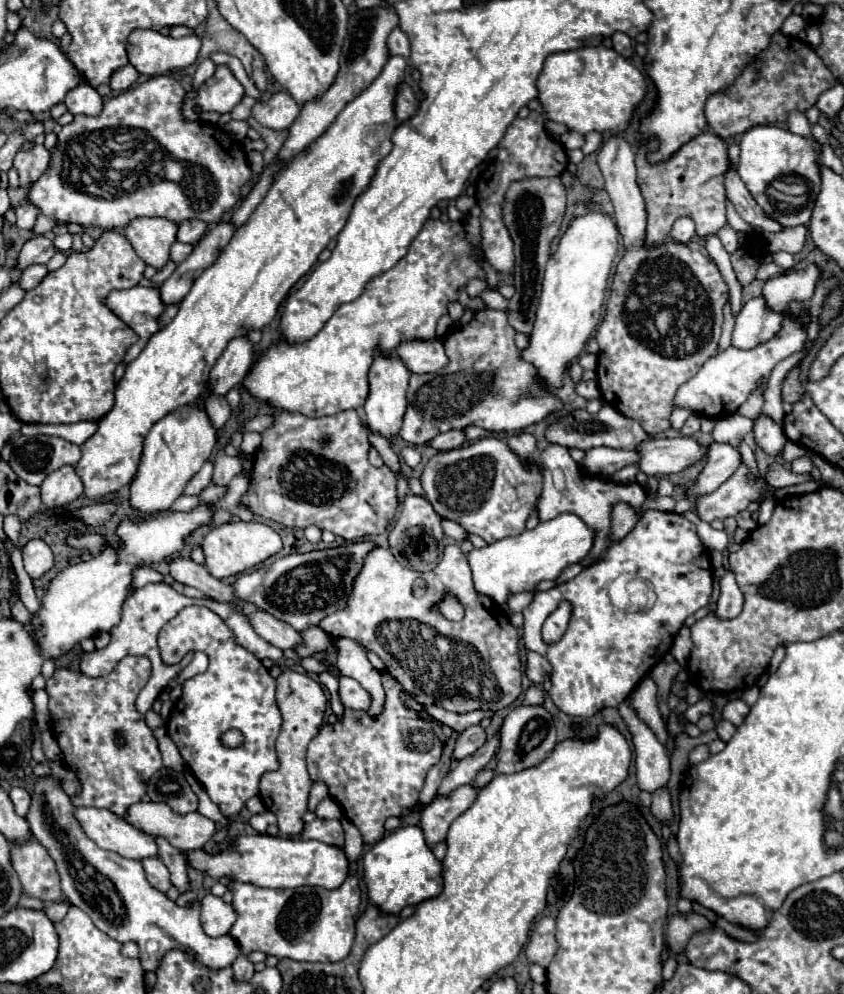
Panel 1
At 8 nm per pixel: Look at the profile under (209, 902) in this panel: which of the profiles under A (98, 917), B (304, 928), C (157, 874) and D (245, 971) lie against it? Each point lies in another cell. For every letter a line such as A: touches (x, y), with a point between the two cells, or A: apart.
A: touches (210, 935)
B: touches (234, 920)
C: apart
D: apart

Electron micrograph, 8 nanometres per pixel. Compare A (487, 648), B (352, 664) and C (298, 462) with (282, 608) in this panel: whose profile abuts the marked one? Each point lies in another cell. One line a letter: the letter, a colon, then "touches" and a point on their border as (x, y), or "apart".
A: touches (351, 587)
B: apart
C: touches (358, 540)

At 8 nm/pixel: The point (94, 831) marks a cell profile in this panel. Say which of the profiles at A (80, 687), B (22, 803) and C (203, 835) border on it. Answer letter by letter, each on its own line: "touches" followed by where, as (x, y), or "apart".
A: touches (101, 808)
B: apart
C: touches (138, 828)

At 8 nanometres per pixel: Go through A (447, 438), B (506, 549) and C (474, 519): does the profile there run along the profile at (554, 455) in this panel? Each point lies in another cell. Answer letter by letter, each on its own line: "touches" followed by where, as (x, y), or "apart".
A: apart
B: touches (586, 525)
C: touches (542, 481)

